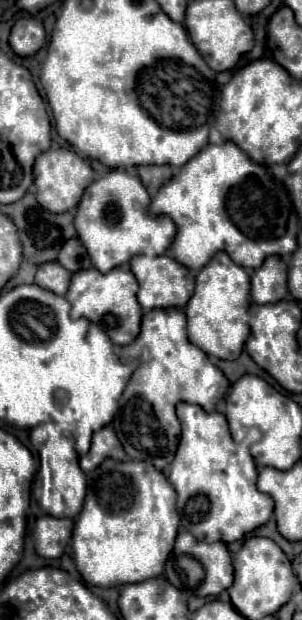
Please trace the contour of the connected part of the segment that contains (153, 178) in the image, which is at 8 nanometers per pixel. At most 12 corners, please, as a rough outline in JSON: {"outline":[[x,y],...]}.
{"outline":[[142,166],[138,176],[150,192],[172,178],[172,166]]}

